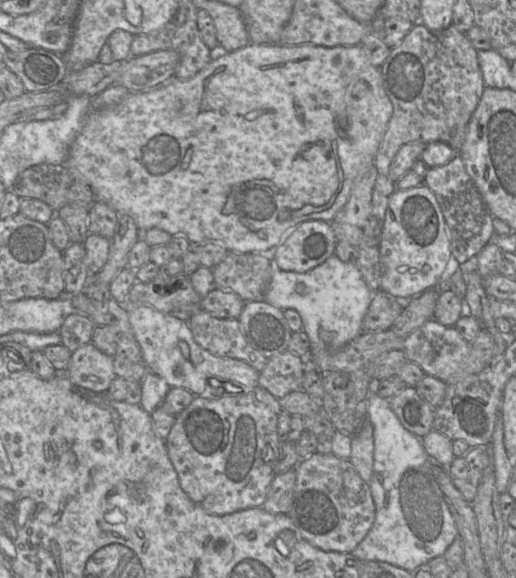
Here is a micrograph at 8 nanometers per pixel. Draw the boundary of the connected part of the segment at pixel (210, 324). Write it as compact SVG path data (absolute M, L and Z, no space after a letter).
M199 310L187 322L195 342L211 354L243 360L258 372L266 367L268 359L247 342L238 319L216 318Z

